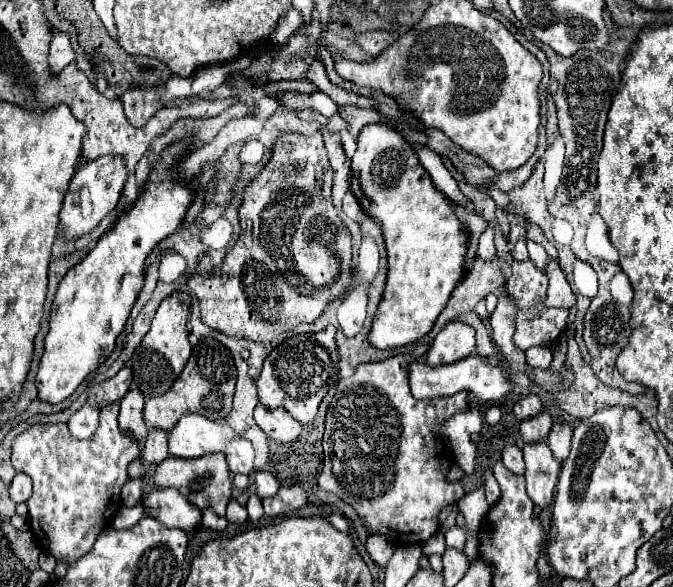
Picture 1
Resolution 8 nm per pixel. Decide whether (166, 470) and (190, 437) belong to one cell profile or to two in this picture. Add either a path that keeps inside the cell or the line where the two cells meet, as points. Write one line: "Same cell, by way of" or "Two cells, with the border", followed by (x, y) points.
Two cells, with the border (169, 455), (177, 456), (178, 458), (194, 459), (201, 458), (202, 456), (207, 456), (208, 454), (225, 454)

